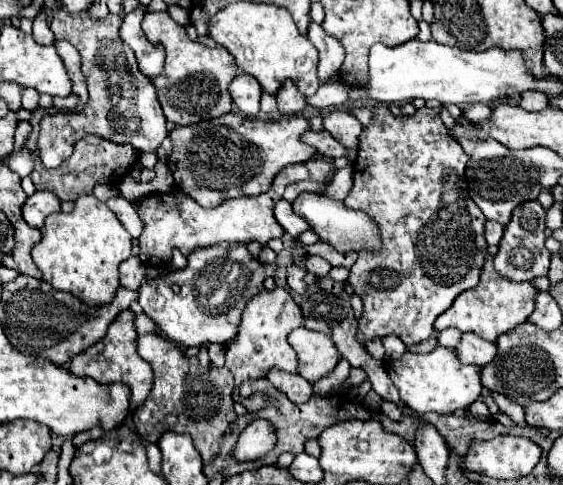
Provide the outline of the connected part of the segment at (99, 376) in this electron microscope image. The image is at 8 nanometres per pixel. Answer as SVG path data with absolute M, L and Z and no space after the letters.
M130 309L122 311L112 321L112 325L108 327L106 337L102 341L94 343L90 349L86 349L84 353L76 355L70 361L70 373L78 375L78 377L92 377L98 383L114 383L114 381L120 381L120 383L130 385L132 387L132 399L130 399L130 409L132 411L148 397L148 393L152 389L152 379L154 379L152 367L136 353L138 333L136 333L136 327L134 327L134 319L136 319L136 315Z

